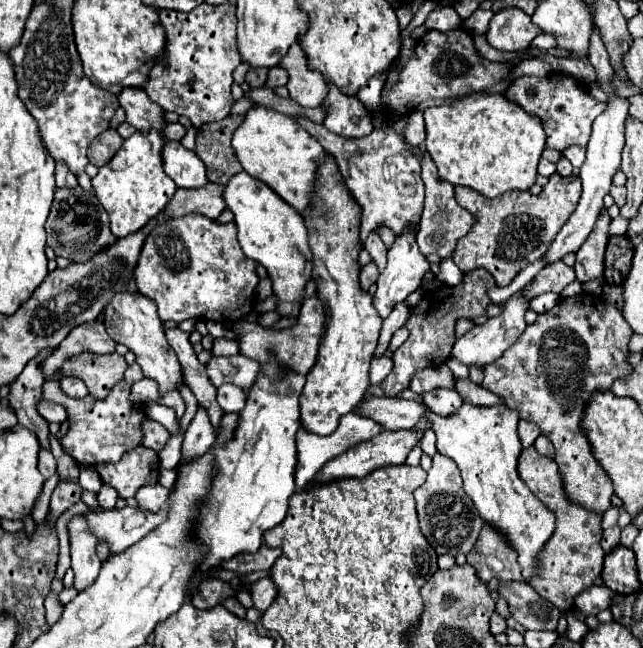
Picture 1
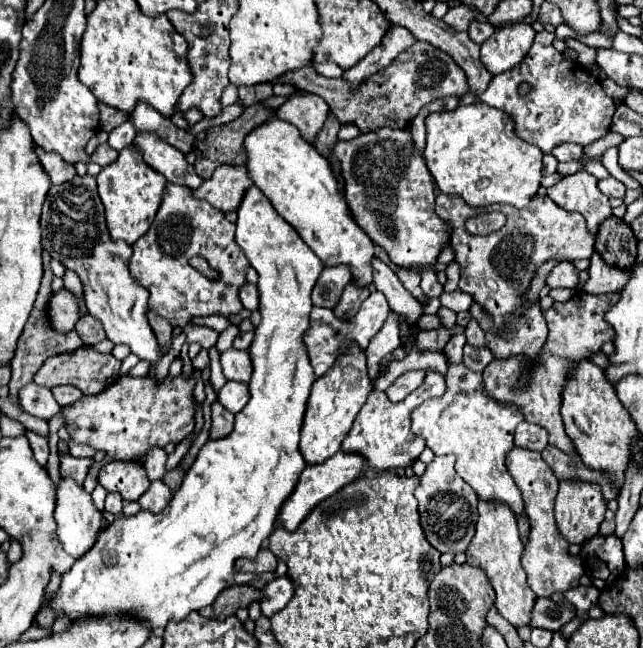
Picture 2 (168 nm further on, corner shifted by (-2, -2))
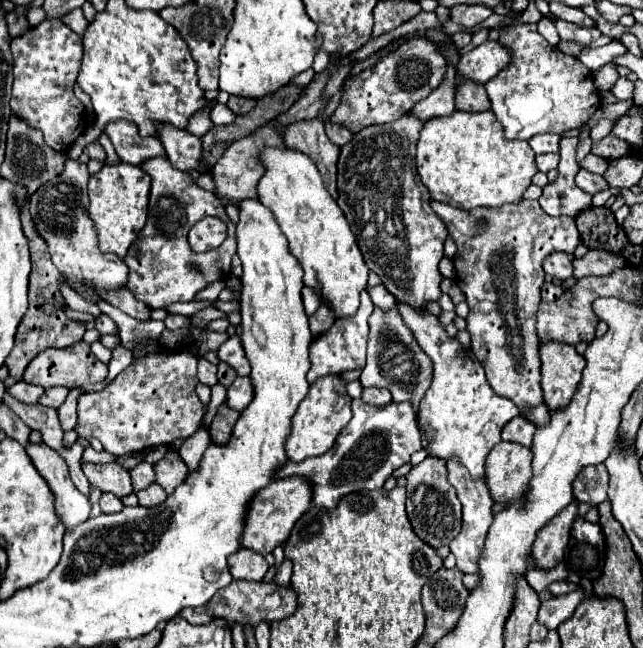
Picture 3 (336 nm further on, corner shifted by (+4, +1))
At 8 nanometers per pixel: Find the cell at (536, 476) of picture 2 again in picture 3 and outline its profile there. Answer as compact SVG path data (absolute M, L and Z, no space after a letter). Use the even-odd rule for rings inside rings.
M500 442L486 456L486 486L494 502L508 504L522 498L532 478L530 448L512 442Z

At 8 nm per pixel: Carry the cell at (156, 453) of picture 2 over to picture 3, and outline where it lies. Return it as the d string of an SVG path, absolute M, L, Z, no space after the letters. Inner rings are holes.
M138 464L134 470L130 470L130 474L132 474L134 494L154 482L154 466L152 464Z

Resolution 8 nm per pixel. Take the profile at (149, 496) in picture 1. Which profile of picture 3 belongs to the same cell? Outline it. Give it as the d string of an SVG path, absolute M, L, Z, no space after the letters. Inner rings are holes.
M150 484L146 490L138 492L138 500L142 506L150 508L150 506L158 506L168 498L168 494L164 492L164 488L160 484Z

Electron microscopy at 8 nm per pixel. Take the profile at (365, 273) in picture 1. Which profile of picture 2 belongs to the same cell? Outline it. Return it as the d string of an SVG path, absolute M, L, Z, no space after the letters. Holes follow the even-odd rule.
M354 281L344 289L340 303L334 307L334 315L340 317L352 317L356 315L356 309L360 309L362 301L368 297L368 287L358 287Z

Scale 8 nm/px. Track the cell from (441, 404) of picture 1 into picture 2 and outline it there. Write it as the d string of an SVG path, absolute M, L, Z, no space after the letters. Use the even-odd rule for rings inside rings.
M426 371L424 383L416 391L412 391L404 401L400 401L400 403L388 401L384 391L372 391L368 395L366 403L362 405L362 409L358 411L350 433L342 441L342 451L360 453L368 461L366 467L368 469L376 469L376 471L408 467L414 459L420 457L420 454L426 447L424 439L420 436L414 436L411 432L410 415L412 409L418 407L420 403L424 403L426 399L442 397L444 389L446 389L444 377L440 373L436 373L436 371Z

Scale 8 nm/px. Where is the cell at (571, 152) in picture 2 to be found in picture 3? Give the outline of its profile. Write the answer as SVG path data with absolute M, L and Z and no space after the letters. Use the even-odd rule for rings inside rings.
M538 134L538 136L534 136L534 138L528 140L528 144L532 146L532 150L536 154L558 152L558 142L560 142L558 134Z

